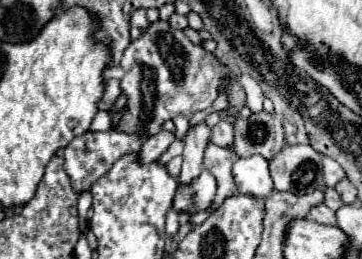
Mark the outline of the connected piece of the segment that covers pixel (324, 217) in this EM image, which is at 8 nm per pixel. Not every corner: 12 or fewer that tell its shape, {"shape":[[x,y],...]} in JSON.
{"shape":[[327,205],[313,207],[309,215],[323,225],[337,223],[335,211]]}

